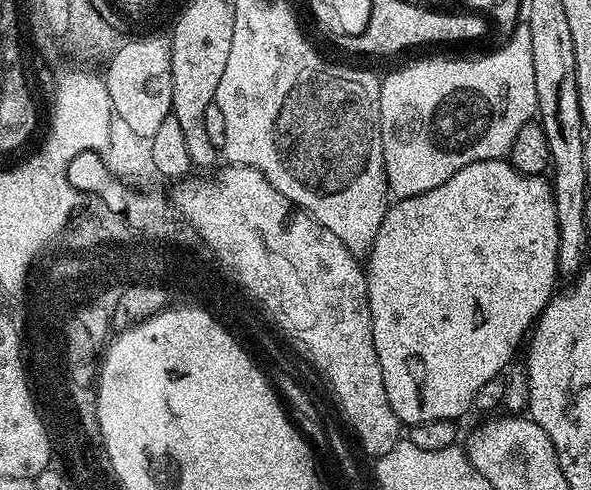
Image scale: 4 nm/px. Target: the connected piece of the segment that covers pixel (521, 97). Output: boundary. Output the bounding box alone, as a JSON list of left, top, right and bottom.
[379,25,537,199]

